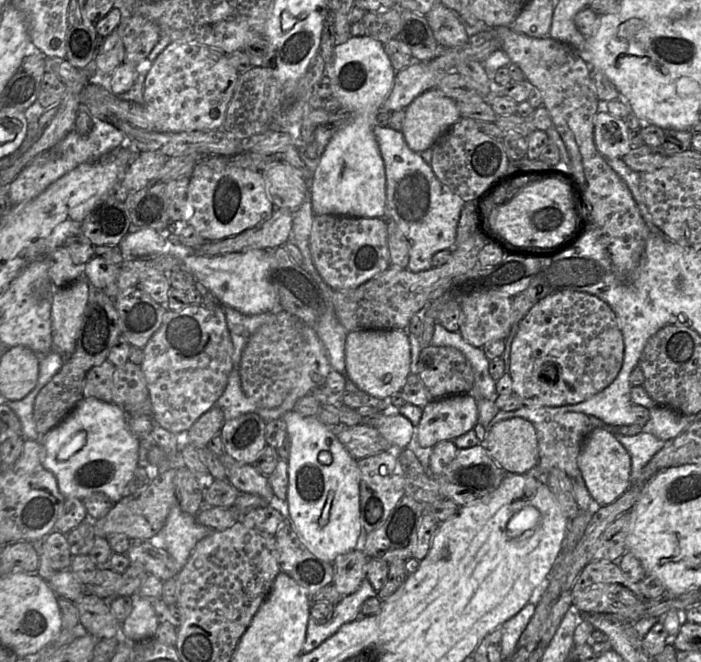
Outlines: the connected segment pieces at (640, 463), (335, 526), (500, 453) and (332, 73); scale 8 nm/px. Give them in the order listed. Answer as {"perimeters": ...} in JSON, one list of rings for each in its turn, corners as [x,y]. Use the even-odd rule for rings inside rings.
{"perimeters":[[[[642,432],[632,436],[614,434],[631,457],[630,486],[642,473],[643,468],[651,458],[665,446],[665,441],[658,439],[652,433]]],[[[292,410],[284,414],[283,420],[291,441],[287,498],[290,517],[308,549],[333,563],[337,556],[357,549],[361,533],[358,460],[317,416],[303,416]]],[[[511,418],[495,423],[486,431],[481,445],[506,473],[526,474],[539,459],[537,432],[533,423]]],[[[351,36],[344,44],[335,45],[326,75],[331,80],[332,97],[348,110],[350,120],[336,129],[313,173],[310,195],[315,215],[385,217],[385,167],[373,128],[396,73],[384,44],[371,36]]]]}

